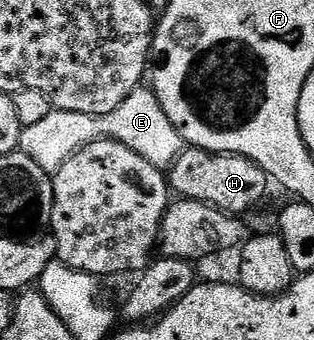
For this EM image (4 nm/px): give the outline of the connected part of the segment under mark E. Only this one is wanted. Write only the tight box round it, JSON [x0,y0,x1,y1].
[19,84,185,172]

